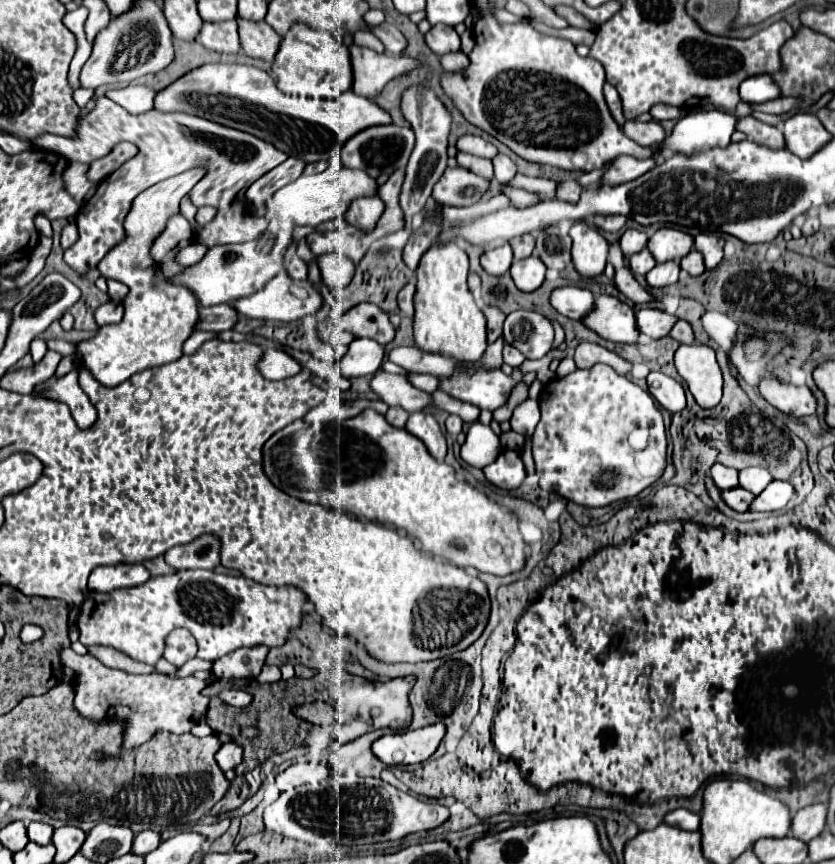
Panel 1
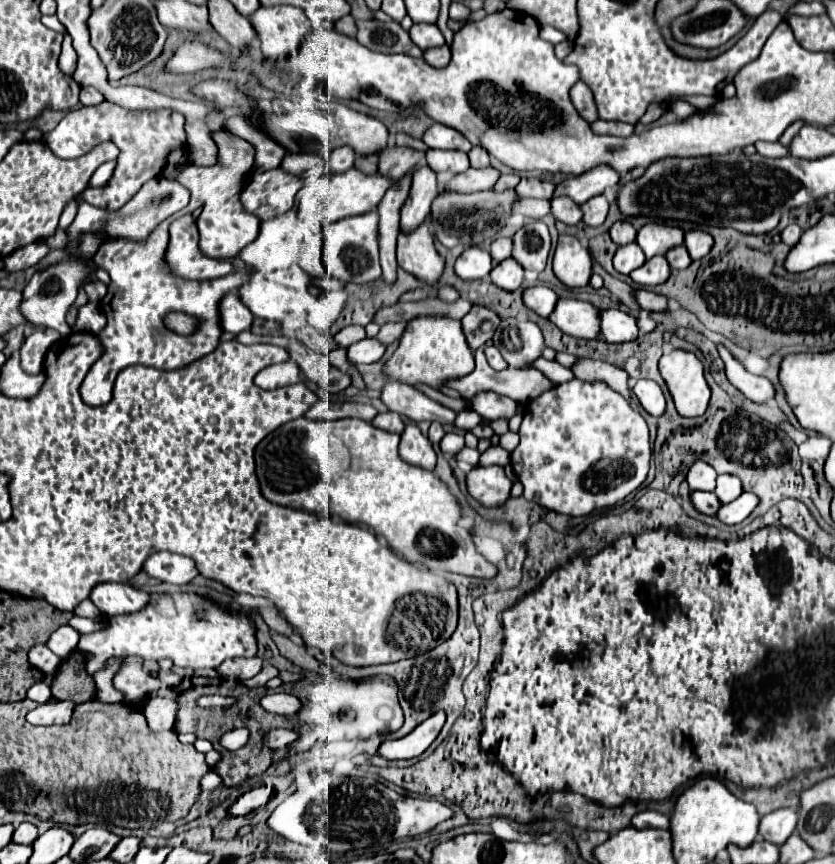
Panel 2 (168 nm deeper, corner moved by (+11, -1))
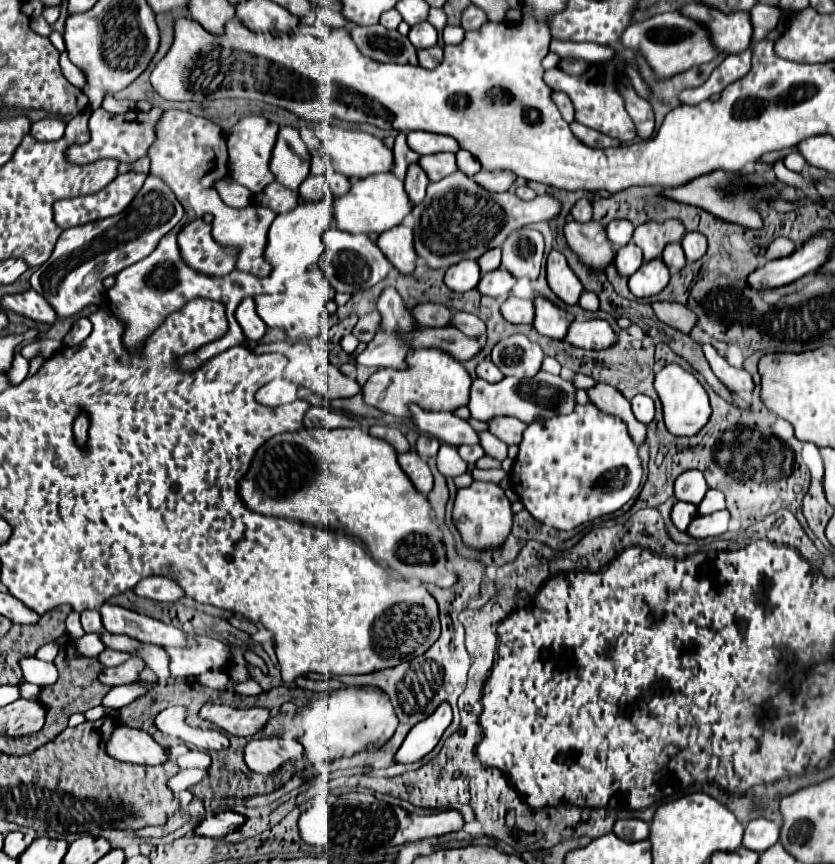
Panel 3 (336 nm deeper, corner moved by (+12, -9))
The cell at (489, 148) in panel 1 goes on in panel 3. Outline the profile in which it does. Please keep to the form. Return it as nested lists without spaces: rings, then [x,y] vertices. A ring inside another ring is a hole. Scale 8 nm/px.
[[[410,132],[408,134],[410,148],[418,152],[420,156],[424,154],[438,154],[438,152],[458,152],[460,146],[454,138],[442,136],[442,134],[432,134],[432,132]]]

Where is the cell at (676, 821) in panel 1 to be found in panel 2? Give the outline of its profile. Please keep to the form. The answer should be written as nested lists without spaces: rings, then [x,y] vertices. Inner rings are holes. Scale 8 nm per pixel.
[[[655,810],[639,812],[631,820],[633,820],[631,826],[637,828],[637,830],[643,830],[643,828],[665,828],[667,830],[667,826],[669,826],[669,816],[655,812]]]

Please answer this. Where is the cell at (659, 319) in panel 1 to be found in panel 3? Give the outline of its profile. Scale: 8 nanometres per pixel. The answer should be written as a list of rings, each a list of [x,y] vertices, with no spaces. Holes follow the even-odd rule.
[[[606,320],[574,322],[574,326],[570,326],[570,334],[566,336],[566,342],[578,348],[604,350],[618,342],[618,334],[612,330],[612,326]]]

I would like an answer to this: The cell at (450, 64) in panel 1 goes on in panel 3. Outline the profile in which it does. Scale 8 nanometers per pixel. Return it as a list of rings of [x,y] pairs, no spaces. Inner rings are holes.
[[[432,46],[430,50],[418,50],[418,60],[420,60],[420,66],[428,68],[428,70],[434,70],[440,62],[442,62],[442,48],[440,46]]]

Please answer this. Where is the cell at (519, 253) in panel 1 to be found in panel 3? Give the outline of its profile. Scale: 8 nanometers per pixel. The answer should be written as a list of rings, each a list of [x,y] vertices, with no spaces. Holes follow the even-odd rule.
[[[500,248],[488,250],[482,258],[478,258],[478,264],[480,264],[482,274],[492,272],[492,270],[498,270],[498,268],[500,268],[500,264],[502,264],[502,250],[500,250]]]

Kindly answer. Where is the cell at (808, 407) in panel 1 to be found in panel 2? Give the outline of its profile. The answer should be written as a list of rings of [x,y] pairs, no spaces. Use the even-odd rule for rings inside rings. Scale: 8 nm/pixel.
[[[717,344],[717,350],[719,350],[721,360],[725,362],[727,380],[729,380],[737,390],[741,390],[749,400],[759,402],[759,404],[773,400],[773,388],[771,388],[771,382],[769,382],[767,378],[749,374],[749,372],[731,356],[731,352],[729,352],[723,344]]]

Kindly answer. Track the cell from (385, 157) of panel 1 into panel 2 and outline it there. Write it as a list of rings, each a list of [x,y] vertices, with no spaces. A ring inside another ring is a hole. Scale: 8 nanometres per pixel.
[[[347,146],[343,148],[335,148],[331,152],[331,158],[329,158],[329,172],[331,174],[341,174],[343,170],[349,170],[353,168],[353,162],[355,162],[355,152]]]

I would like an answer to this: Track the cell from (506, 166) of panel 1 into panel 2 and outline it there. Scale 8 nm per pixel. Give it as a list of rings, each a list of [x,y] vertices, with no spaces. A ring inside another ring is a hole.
[[[473,146],[467,156],[469,156],[469,162],[473,168],[487,168],[489,166],[489,154],[481,146]]]

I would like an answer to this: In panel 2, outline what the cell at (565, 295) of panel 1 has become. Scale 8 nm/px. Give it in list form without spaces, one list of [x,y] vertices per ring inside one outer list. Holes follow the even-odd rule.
[[[533,286],[523,292],[523,304],[535,314],[547,318],[557,302],[557,294],[547,286]]]

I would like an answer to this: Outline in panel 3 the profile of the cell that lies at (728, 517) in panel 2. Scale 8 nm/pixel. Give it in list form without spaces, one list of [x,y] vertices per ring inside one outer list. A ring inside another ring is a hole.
[[[720,510],[720,512],[708,514],[708,516],[696,516],[688,528],[688,534],[694,538],[720,536],[720,534],[728,532],[728,524],[730,524],[730,512]]]

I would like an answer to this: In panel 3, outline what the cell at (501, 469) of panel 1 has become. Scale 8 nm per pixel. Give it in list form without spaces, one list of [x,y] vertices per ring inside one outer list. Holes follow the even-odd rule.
[[[472,482],[468,488],[460,488],[454,500],[454,524],[462,534],[462,540],[474,548],[494,548],[506,540],[512,528],[510,500],[496,482]]]

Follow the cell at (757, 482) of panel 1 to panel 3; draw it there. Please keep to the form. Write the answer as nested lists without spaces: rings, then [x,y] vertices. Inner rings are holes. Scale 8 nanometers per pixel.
[[[708,490],[706,498],[698,504],[698,514],[712,514],[716,510],[724,510],[726,508],[726,496],[722,490]]]

